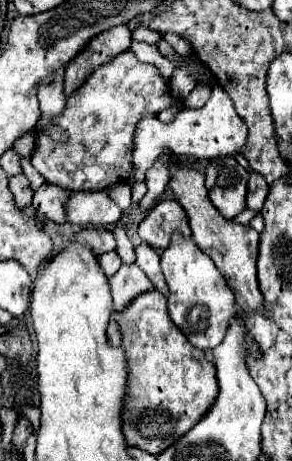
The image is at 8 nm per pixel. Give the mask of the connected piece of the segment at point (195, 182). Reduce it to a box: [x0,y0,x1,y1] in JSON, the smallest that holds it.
[171,165,263,311]

